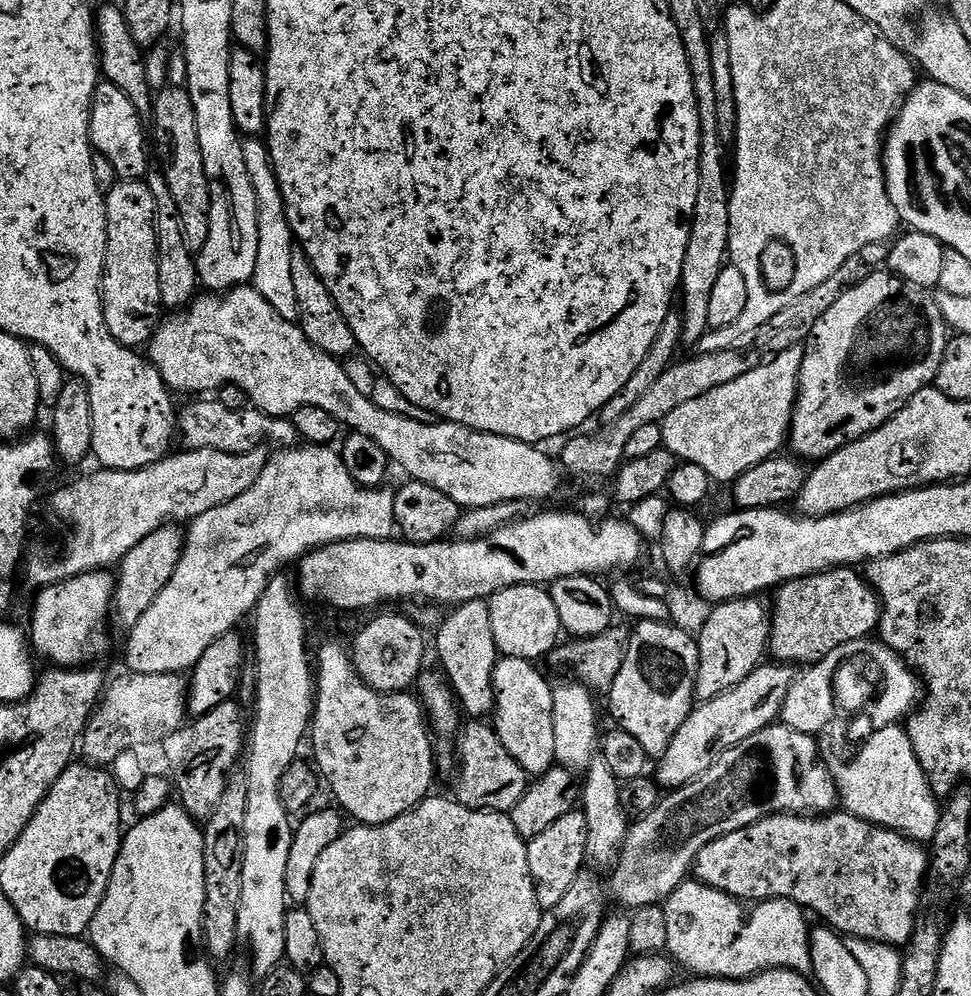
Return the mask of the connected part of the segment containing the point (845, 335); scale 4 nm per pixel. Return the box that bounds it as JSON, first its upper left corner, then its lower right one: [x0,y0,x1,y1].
[787,270,950,462]

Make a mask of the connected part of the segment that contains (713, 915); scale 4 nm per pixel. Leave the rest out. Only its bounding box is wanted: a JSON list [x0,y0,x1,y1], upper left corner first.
[662,878,812,980]

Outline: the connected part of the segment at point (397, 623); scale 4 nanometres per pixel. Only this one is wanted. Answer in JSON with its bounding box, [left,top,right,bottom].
[350,616,425,692]

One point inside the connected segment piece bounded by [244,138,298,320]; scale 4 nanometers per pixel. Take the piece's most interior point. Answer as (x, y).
(272, 279)

